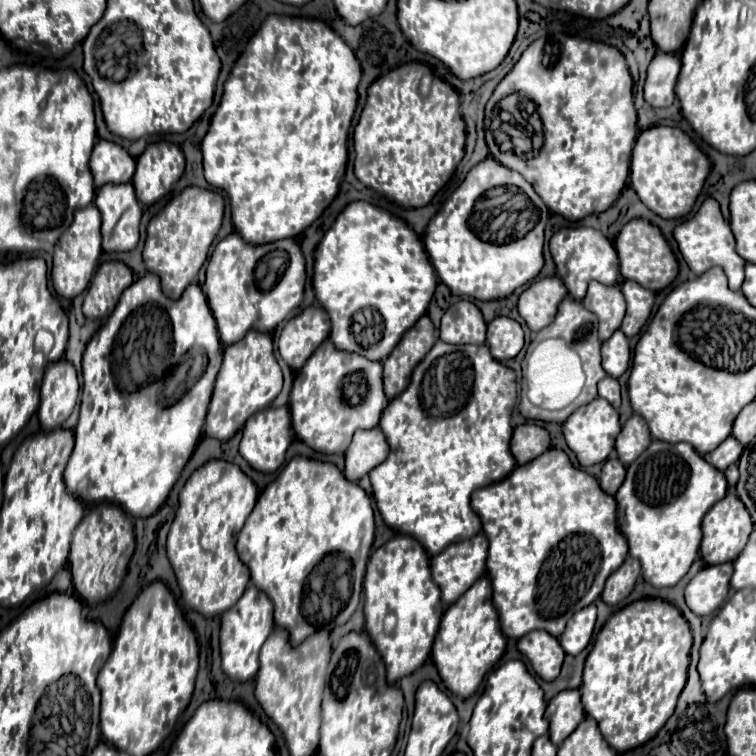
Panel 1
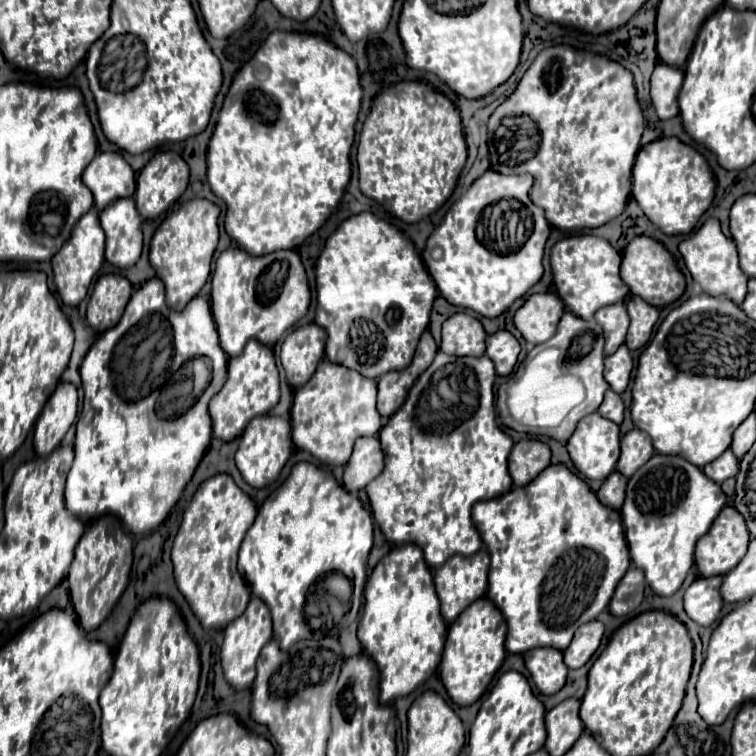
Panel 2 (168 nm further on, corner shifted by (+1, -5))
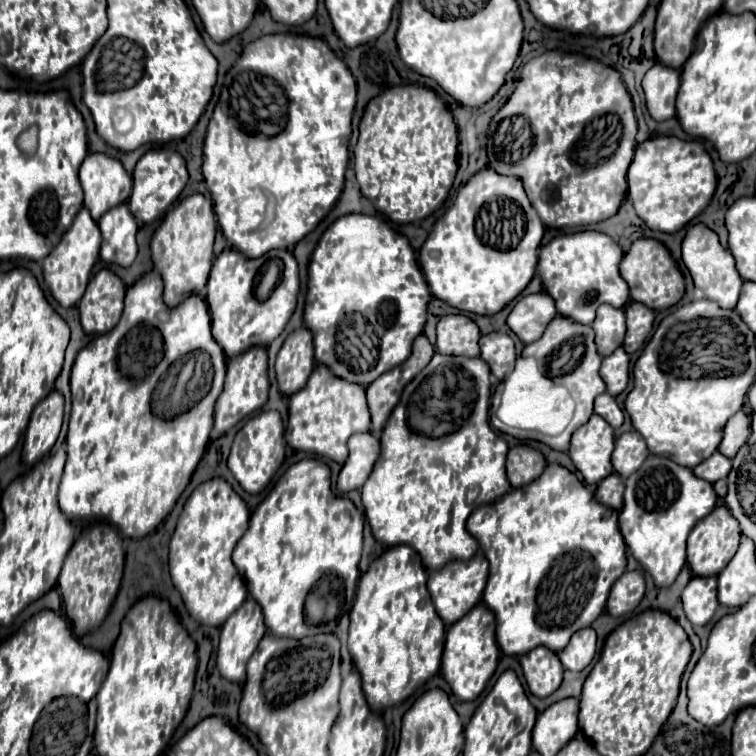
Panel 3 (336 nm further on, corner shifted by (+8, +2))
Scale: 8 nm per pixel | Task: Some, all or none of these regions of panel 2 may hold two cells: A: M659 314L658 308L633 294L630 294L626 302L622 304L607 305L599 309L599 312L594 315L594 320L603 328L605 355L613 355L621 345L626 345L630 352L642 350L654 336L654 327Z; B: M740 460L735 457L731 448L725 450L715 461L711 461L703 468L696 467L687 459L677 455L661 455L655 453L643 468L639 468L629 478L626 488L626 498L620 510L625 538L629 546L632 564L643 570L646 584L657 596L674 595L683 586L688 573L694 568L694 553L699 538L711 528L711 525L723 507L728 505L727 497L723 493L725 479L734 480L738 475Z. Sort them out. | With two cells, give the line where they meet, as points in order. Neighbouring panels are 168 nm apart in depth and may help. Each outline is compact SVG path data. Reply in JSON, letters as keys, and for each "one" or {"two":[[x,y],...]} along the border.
{"A":{"two":[[624,303],[629,318],[624,344]]},"B":{"two":[[702,468],[702,472],[710,480],[722,486]]}}

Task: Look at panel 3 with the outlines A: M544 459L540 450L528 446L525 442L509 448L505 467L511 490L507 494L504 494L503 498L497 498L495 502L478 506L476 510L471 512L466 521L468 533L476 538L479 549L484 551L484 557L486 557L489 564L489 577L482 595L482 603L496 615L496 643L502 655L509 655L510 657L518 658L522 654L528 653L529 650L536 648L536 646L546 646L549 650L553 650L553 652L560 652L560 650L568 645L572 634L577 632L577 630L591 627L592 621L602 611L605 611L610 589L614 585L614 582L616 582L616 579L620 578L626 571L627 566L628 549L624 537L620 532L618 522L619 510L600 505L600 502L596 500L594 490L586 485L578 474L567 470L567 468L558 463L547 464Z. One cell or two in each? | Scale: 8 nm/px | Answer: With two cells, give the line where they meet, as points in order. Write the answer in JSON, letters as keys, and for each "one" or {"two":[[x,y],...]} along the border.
{"A":{"two":[[547,464],[534,480],[511,489]]}}

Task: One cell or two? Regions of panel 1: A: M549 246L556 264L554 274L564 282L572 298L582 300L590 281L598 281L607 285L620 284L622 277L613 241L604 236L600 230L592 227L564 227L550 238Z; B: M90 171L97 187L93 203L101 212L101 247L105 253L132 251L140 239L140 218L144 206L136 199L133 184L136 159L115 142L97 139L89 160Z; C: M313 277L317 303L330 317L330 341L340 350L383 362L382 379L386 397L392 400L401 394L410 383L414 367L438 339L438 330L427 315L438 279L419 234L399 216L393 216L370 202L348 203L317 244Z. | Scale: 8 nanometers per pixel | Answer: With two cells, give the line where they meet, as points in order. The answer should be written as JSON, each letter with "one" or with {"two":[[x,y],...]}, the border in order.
{"A":"one","B":{"two":[[130,182],[104,183],[97,188]]},"C":{"two":[[426,314],[424,313],[401,336],[383,361]]}}

